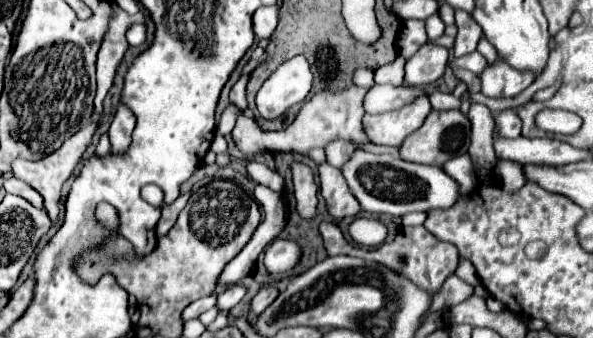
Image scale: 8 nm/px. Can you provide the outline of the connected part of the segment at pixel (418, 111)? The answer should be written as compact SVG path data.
M421 97L397 111L387 111L381 115L365 113L363 129L371 143L397 147L403 143L407 135L411 135L423 125L429 113L431 113L431 103L427 97Z

